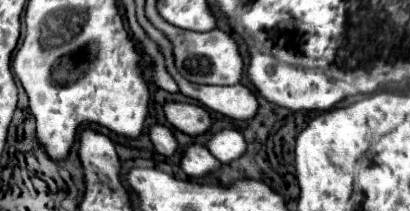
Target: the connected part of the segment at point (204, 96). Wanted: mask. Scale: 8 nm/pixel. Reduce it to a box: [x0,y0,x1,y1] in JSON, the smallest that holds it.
[166,66,258,120]

